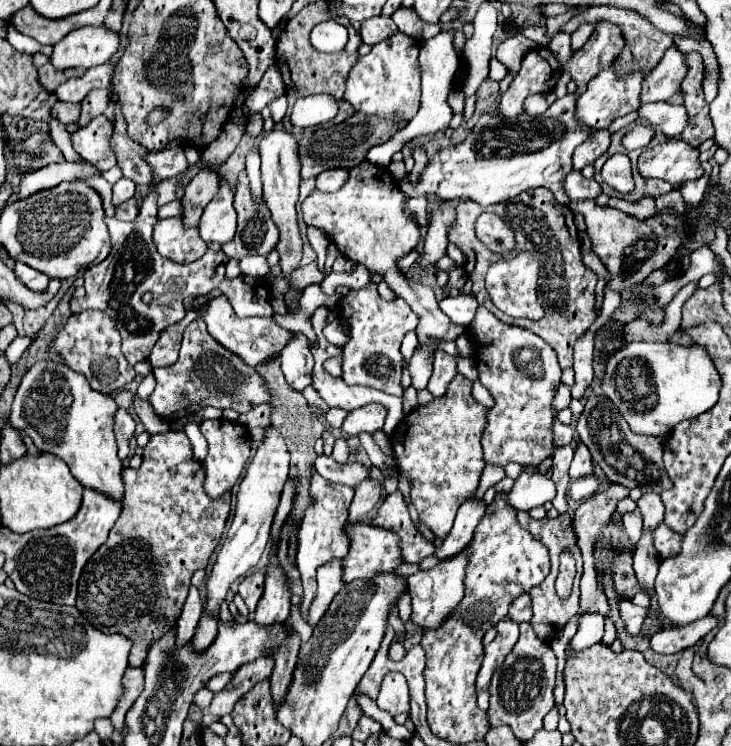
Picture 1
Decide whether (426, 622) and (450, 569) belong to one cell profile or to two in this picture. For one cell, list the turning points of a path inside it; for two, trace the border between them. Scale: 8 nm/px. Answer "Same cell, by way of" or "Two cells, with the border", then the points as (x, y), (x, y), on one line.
Same cell, by way of (443, 600)

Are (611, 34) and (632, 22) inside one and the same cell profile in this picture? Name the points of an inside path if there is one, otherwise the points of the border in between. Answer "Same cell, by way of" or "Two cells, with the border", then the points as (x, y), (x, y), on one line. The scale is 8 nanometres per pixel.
Two cells, with the border (593, 24), (606, 20), (622, 28), (626, 44), (615, 62)

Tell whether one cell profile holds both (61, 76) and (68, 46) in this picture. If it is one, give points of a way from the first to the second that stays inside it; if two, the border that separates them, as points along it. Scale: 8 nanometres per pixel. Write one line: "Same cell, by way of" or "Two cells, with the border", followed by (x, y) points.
Two cells, with the border (49, 62), (51, 62), (51, 64), (56, 69), (59, 70), (78, 67), (83, 67), (87, 70)

